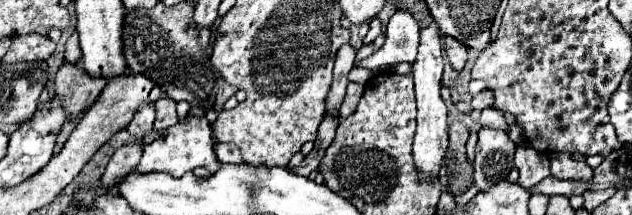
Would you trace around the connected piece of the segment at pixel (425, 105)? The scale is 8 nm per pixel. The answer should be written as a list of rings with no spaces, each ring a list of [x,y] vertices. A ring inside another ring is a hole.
[[[432,21],[420,33],[418,57],[412,65],[412,75],[414,75],[414,85],[416,85],[416,103],[418,103],[418,129],[416,129],[416,137],[414,137],[414,163],[416,163],[422,179],[438,175],[442,155],[448,147],[446,105],[440,97],[440,79],[442,79],[442,67],[444,67],[442,43],[440,41],[442,41],[442,37],[440,37],[438,23]]]

